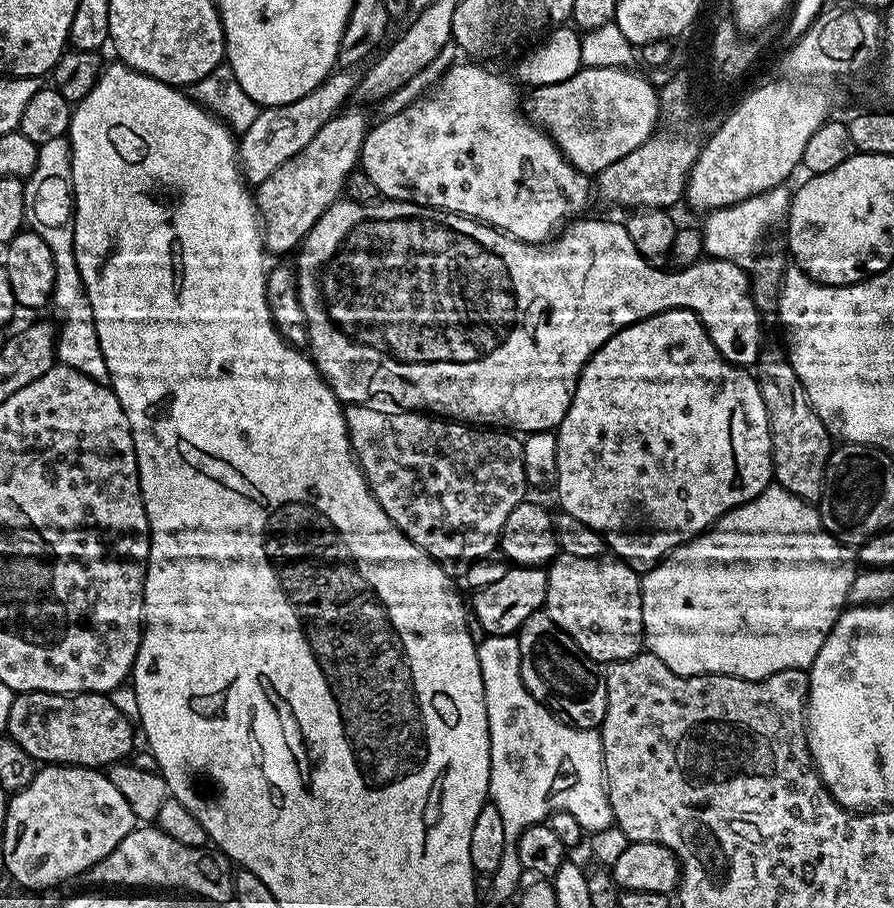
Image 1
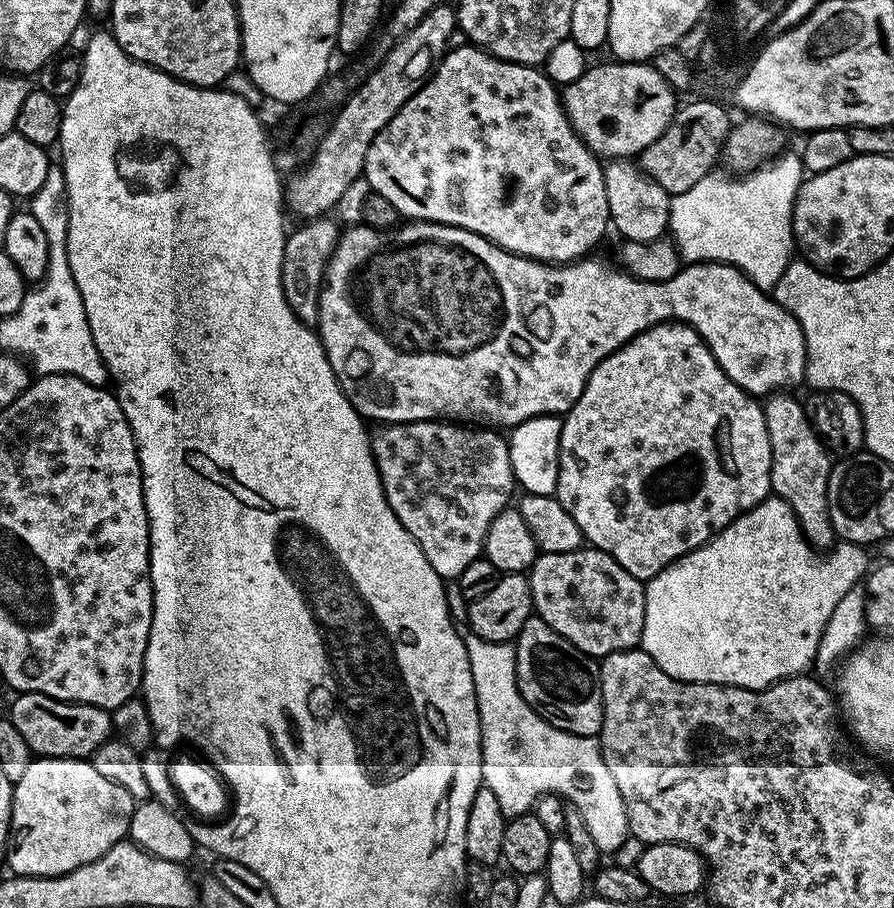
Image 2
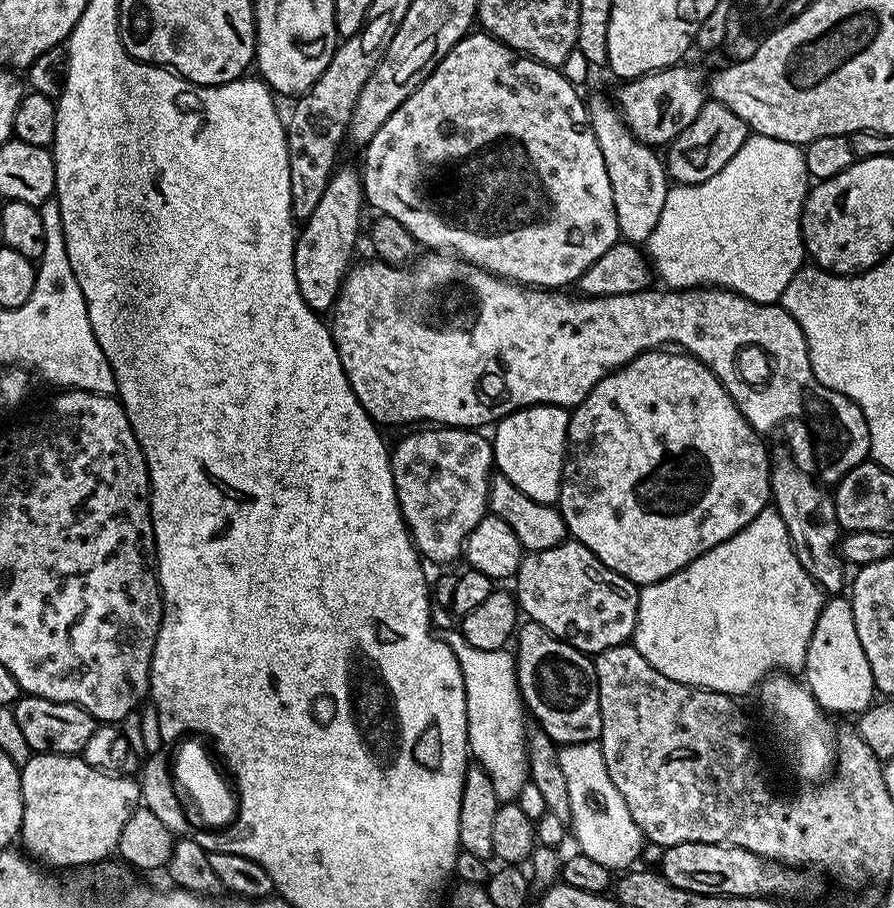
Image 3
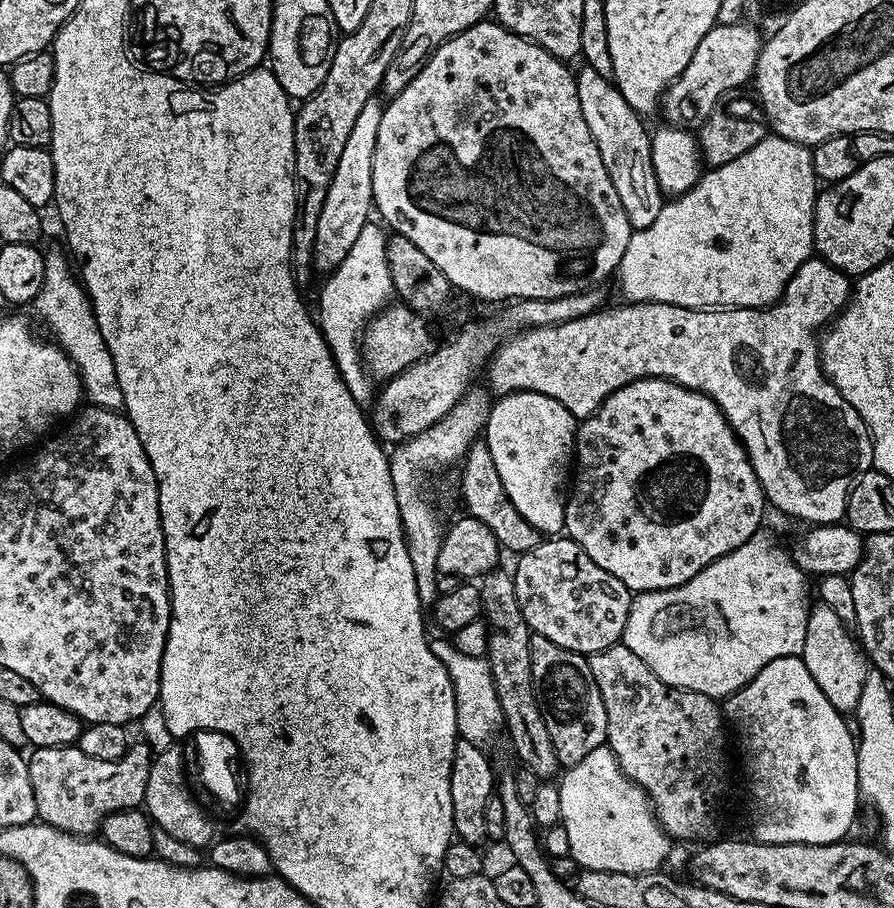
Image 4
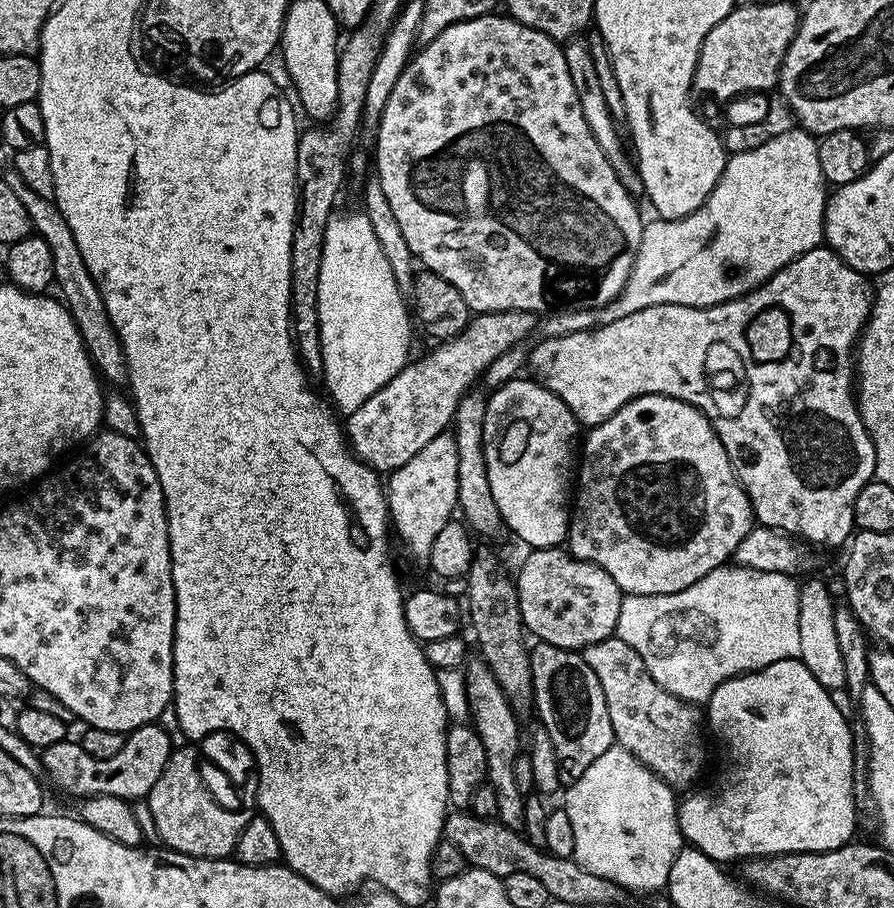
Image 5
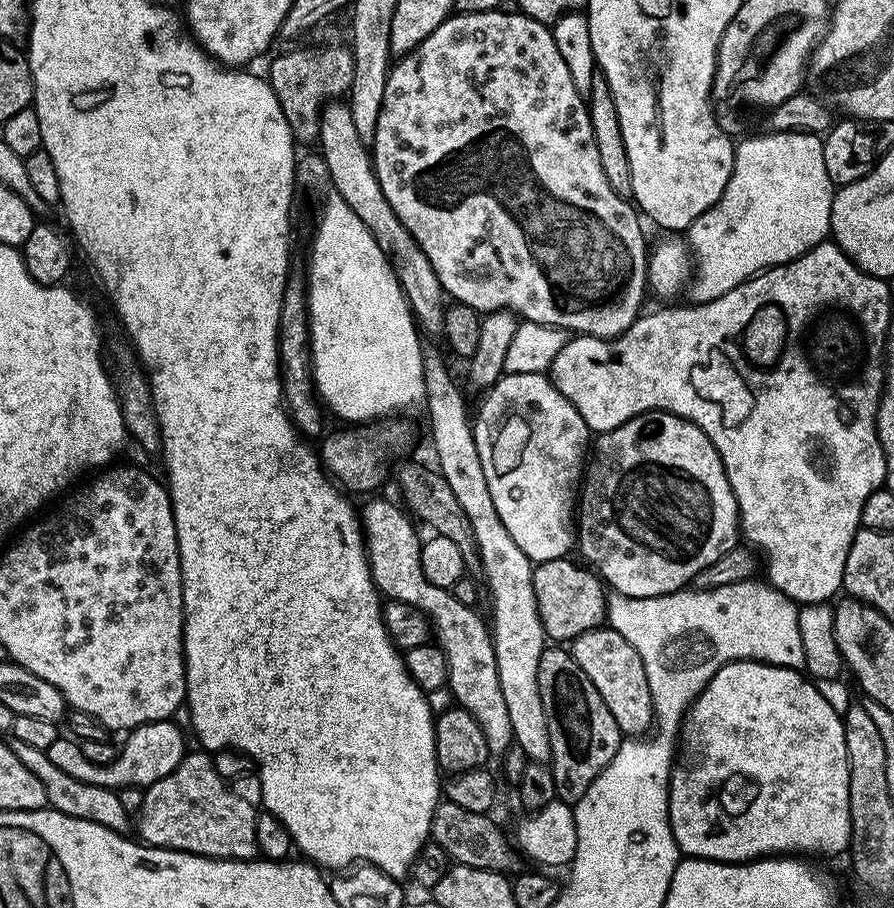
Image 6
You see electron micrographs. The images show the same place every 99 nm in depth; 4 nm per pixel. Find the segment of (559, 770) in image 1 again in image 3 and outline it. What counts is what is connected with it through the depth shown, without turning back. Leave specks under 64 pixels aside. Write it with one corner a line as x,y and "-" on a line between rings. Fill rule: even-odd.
459,630
447,637
458,666
462,666
462,678
466,686
466,718
468,719
468,750
471,759
485,768
494,782
494,794
502,802
517,799
528,780
528,734
524,728
526,709
520,699
520,687
516,681
516,658
511,651
499,648
489,653
478,650
466,642
-
599,743
570,744
561,747
559,753
560,765
566,774
567,789
570,792
570,832
573,837
576,835
576,848
586,858
592,858
608,869
631,869
641,859
645,838
638,830
634,818
630,818
630,810
622,794
618,794
618,786
610,782

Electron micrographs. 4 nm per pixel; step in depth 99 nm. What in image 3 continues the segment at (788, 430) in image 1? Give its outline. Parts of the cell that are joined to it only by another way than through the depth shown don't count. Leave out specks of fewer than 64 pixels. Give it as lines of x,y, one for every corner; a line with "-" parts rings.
787,459
780,460
777,464
775,461
770,468
772,473
771,499
774,501
776,513
780,515
782,522
786,522
786,530
792,539
792,549
794,554
798,554
798,562
802,562
802,570
806,570
806,574
810,574
810,578
814,578
814,582
824,593
843,593
846,588
846,576
844,580
846,564
838,551
842,539
842,529
838,522
833,493
819,479
812,480
813,473
802,470
801,465
795,459

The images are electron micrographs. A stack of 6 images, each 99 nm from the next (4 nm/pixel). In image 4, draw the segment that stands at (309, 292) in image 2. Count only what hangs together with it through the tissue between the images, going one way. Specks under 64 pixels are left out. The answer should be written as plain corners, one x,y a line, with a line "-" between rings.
379,95
371,96
362,106
350,135
346,137
342,154
338,157
338,166
334,170
334,178
330,182
330,190
326,190
326,203
322,206
322,214
318,218
318,238
314,240
312,263
315,271
321,274
332,272
339,266
346,254
354,247
358,234
362,234
362,226
370,223
374,205
374,146
378,142
378,125
382,122
385,101

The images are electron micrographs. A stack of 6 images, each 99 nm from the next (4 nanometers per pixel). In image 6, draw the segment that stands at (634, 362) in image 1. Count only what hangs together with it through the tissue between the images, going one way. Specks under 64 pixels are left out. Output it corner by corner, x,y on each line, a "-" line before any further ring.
643,412
614,430
599,433
594,440
594,452
595,448
596,457
593,460
591,457
587,461
586,471
582,477
582,487
578,492
578,552
580,548
581,554
589,560
587,563
599,573
603,583
611,591
621,592
634,598
650,598
687,589
692,579
702,570
706,570
706,566
718,562
718,558
722,558
732,548
737,547
738,537
741,535
740,511
730,482
726,478
722,458
718,450
714,450
714,442
706,438
706,434
699,426
669,412

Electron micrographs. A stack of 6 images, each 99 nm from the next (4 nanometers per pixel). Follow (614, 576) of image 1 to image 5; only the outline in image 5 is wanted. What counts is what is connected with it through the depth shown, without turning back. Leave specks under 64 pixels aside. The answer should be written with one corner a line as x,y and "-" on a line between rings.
563,547
533,548
529,556
520,564
520,573
515,573
518,606
524,619
524,627
529,633
536,635
535,639
542,644
583,650
594,642
602,642
614,635
618,626
618,614
622,610
624,596
618,582
606,574
591,560
580,560

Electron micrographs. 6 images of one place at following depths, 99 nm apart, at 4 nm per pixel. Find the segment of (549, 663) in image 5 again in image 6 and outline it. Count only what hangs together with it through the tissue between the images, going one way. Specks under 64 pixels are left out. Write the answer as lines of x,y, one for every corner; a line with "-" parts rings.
567,647
544,648
538,663
538,687
549,726
552,747
550,767
554,774
556,795
563,803
575,805
582,794
586,794
590,782
598,778
610,758
614,758
622,733
618,722
614,722
614,714
606,710
602,694
594,690
594,682
586,678
586,670
582,670
582,666
574,662

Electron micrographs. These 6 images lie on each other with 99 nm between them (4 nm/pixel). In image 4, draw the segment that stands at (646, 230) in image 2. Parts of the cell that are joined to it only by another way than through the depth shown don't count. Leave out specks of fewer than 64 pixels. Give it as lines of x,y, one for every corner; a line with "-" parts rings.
581,63
579,67
574,72
578,106
582,106
582,118
586,118
586,126
590,126
598,154
602,154
606,174
610,174
614,190
618,190
618,202
622,202
622,210
626,210
626,218
633,230
650,226
654,218
658,218
666,203
666,196
661,192
658,178
654,174
649,129
644,129
644,124
640,121
643,120
641,113
634,111
630,102
622,98
609,77
598,74
598,70
589,64

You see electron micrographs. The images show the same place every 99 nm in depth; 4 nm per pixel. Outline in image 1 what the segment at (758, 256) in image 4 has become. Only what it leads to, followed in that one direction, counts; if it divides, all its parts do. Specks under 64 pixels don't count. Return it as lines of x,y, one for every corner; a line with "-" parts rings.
787,187
771,188
760,192
756,196
746,198
737,204
731,204
725,208
714,208
707,213
708,216
702,223
704,233
704,250
709,257
718,260
747,261
757,255
760,243
764,235
771,228
776,228
785,223
790,203
790,192

